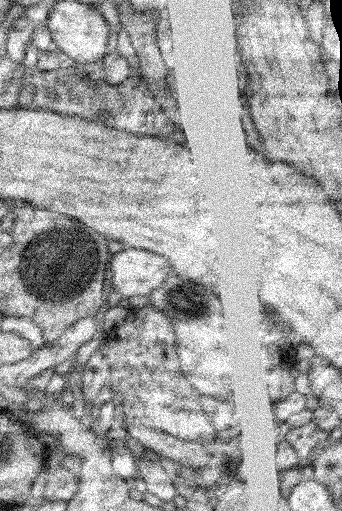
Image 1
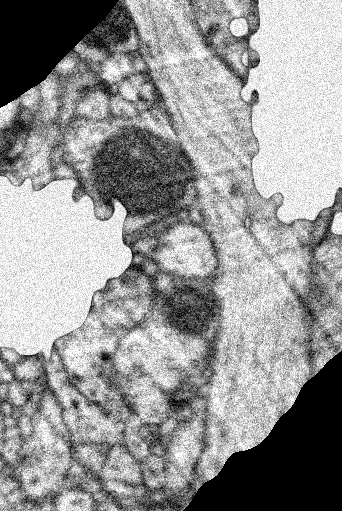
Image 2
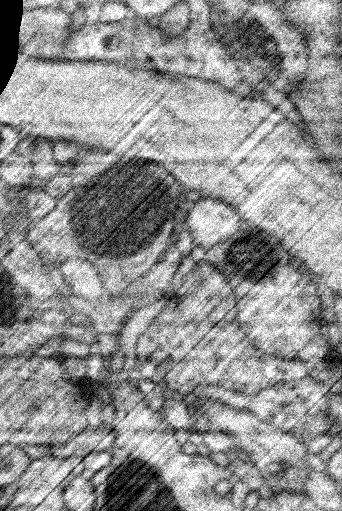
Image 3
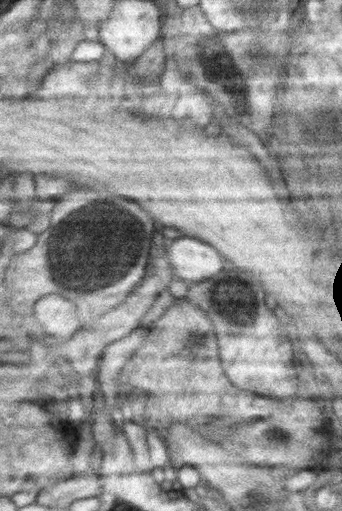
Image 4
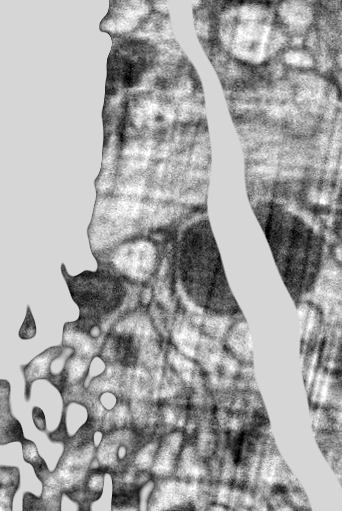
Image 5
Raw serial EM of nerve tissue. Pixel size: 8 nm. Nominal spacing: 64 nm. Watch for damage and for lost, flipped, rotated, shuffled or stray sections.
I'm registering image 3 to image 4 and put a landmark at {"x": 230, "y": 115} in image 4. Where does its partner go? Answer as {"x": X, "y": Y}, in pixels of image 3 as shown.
{"x": 262, "y": 80}

